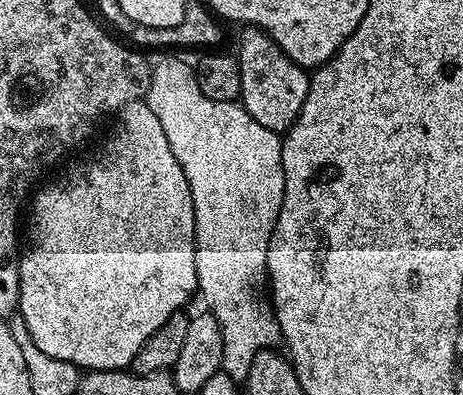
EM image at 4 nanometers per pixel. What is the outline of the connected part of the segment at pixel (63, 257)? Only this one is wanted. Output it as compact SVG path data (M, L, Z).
M144 100L132 101L120 110L121 122L117 130L105 141L105 146L94 157L73 165L62 177L42 184L36 190L33 201L33 214L29 221L29 250L24 250L18 260L19 267L19 318L26 325L27 331L34 340L35 347L49 355L51 359L65 360L76 365L81 371L95 369L123 369L128 370L133 364L135 355L171 319L171 315L182 312L186 308L189 296L197 293L197 276L195 275L195 203L191 199L191 187L187 183L187 175L183 175L183 167L171 152L171 143L167 143L167 135L163 135L163 126L159 119L155 119L155 111Z

